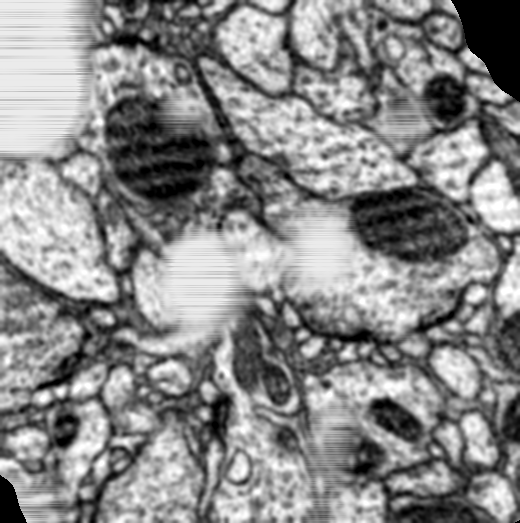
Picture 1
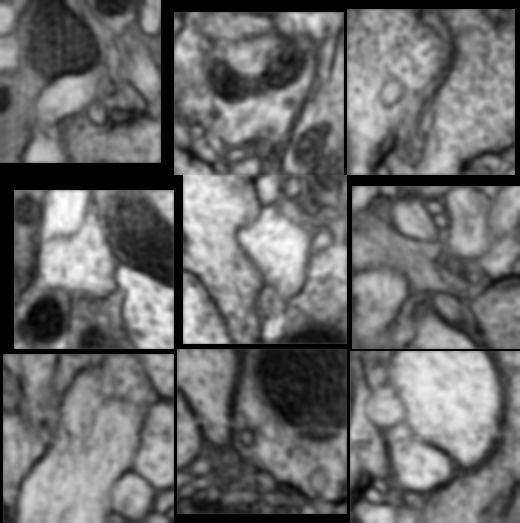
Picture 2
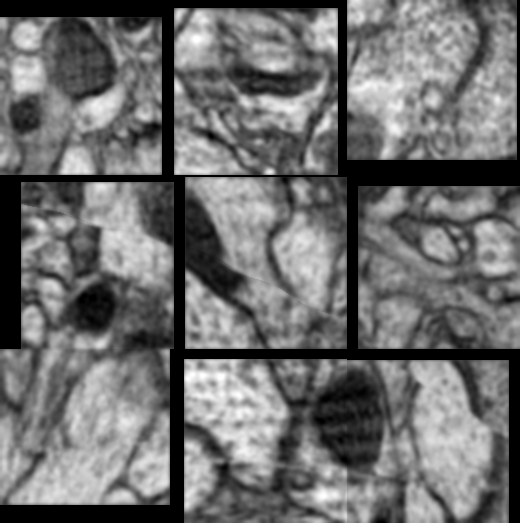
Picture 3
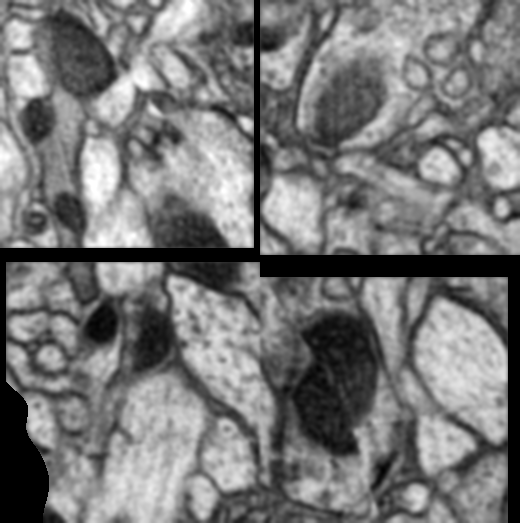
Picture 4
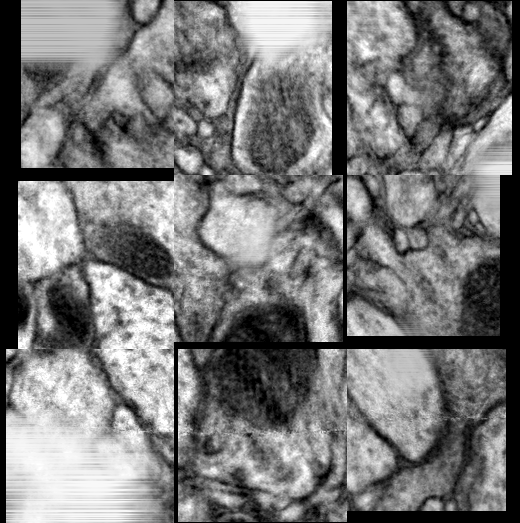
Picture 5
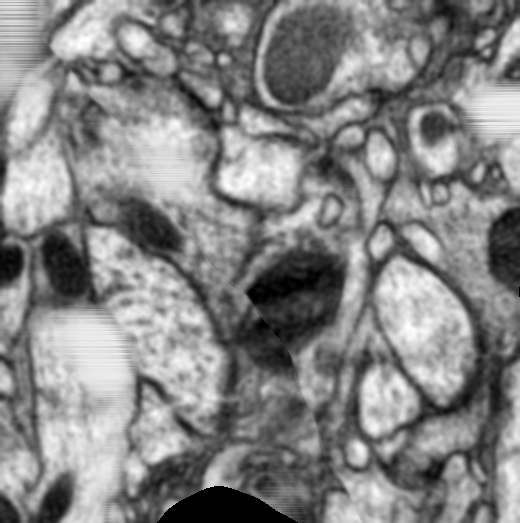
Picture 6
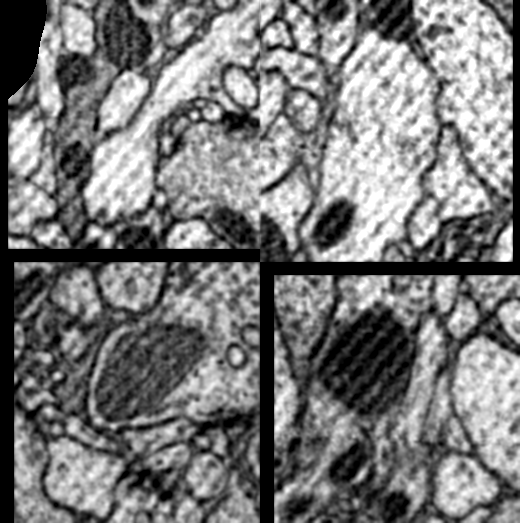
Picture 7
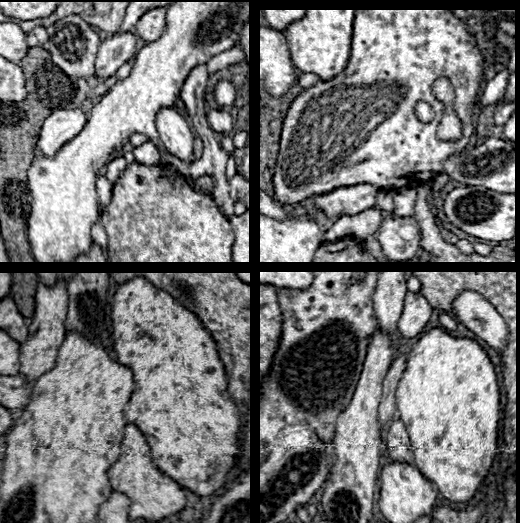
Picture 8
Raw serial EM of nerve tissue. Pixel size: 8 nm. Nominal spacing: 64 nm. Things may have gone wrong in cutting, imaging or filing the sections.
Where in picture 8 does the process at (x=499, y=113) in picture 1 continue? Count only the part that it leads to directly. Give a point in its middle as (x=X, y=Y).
(x=4, y=315)

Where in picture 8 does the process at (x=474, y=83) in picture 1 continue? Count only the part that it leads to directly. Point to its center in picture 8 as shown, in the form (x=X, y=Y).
(x=6, y=353)

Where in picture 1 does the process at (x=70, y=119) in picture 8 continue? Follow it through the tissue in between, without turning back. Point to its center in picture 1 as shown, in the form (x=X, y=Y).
(x=493, y=198)

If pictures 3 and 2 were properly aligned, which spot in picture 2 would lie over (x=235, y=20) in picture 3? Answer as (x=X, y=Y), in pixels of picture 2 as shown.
(x=222, y=31)

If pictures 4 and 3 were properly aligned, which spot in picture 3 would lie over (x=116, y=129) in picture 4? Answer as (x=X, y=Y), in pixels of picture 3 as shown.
(x=102, y=130)

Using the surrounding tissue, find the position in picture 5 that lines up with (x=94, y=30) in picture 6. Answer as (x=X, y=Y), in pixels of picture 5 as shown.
(x=126, y=87)

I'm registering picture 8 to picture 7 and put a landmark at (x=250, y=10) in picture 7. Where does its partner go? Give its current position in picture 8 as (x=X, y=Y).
(x=172, y=35)

